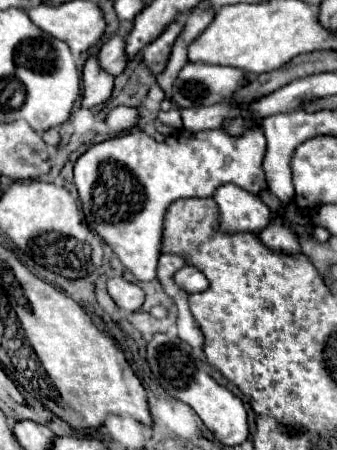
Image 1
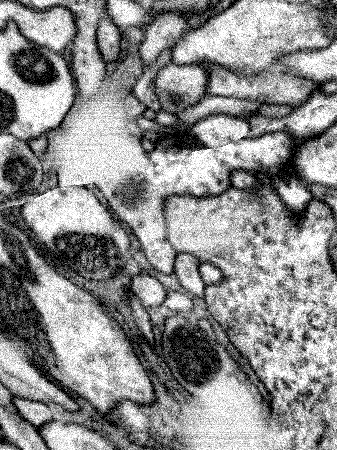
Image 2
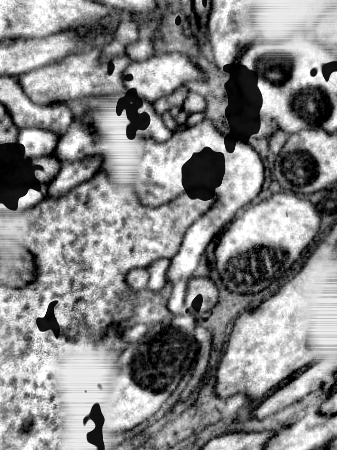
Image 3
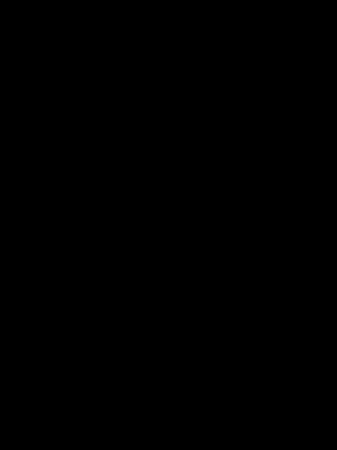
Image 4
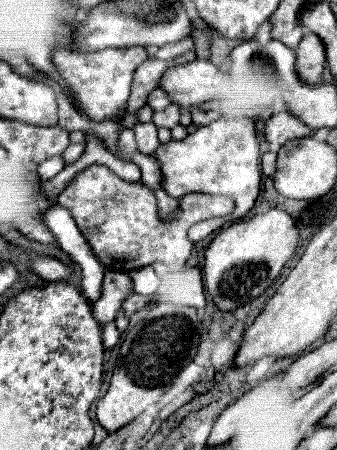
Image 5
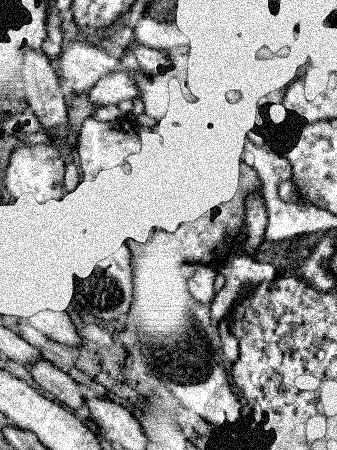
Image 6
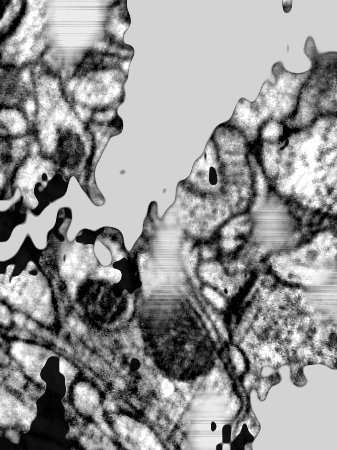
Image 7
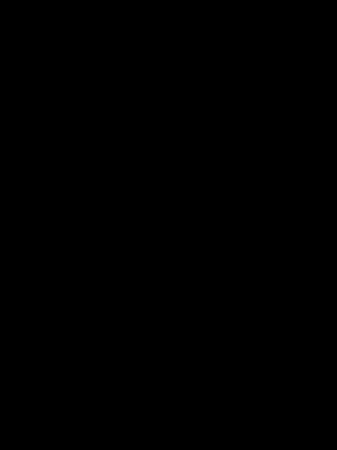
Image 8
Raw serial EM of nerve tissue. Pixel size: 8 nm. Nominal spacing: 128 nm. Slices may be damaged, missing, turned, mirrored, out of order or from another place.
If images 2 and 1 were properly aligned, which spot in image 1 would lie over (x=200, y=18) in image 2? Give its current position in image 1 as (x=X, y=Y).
(x=216, y=12)

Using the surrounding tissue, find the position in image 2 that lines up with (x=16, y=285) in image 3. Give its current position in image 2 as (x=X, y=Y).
(x=336, y=279)

